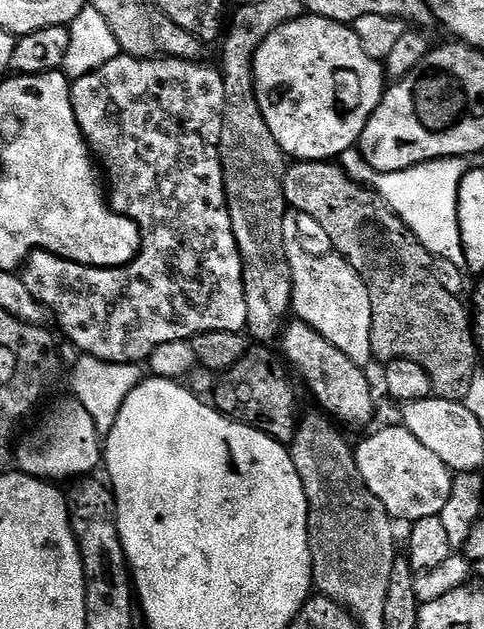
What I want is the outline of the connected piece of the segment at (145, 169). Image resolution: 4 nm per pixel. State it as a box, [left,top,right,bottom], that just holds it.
[21,55,247,365]

